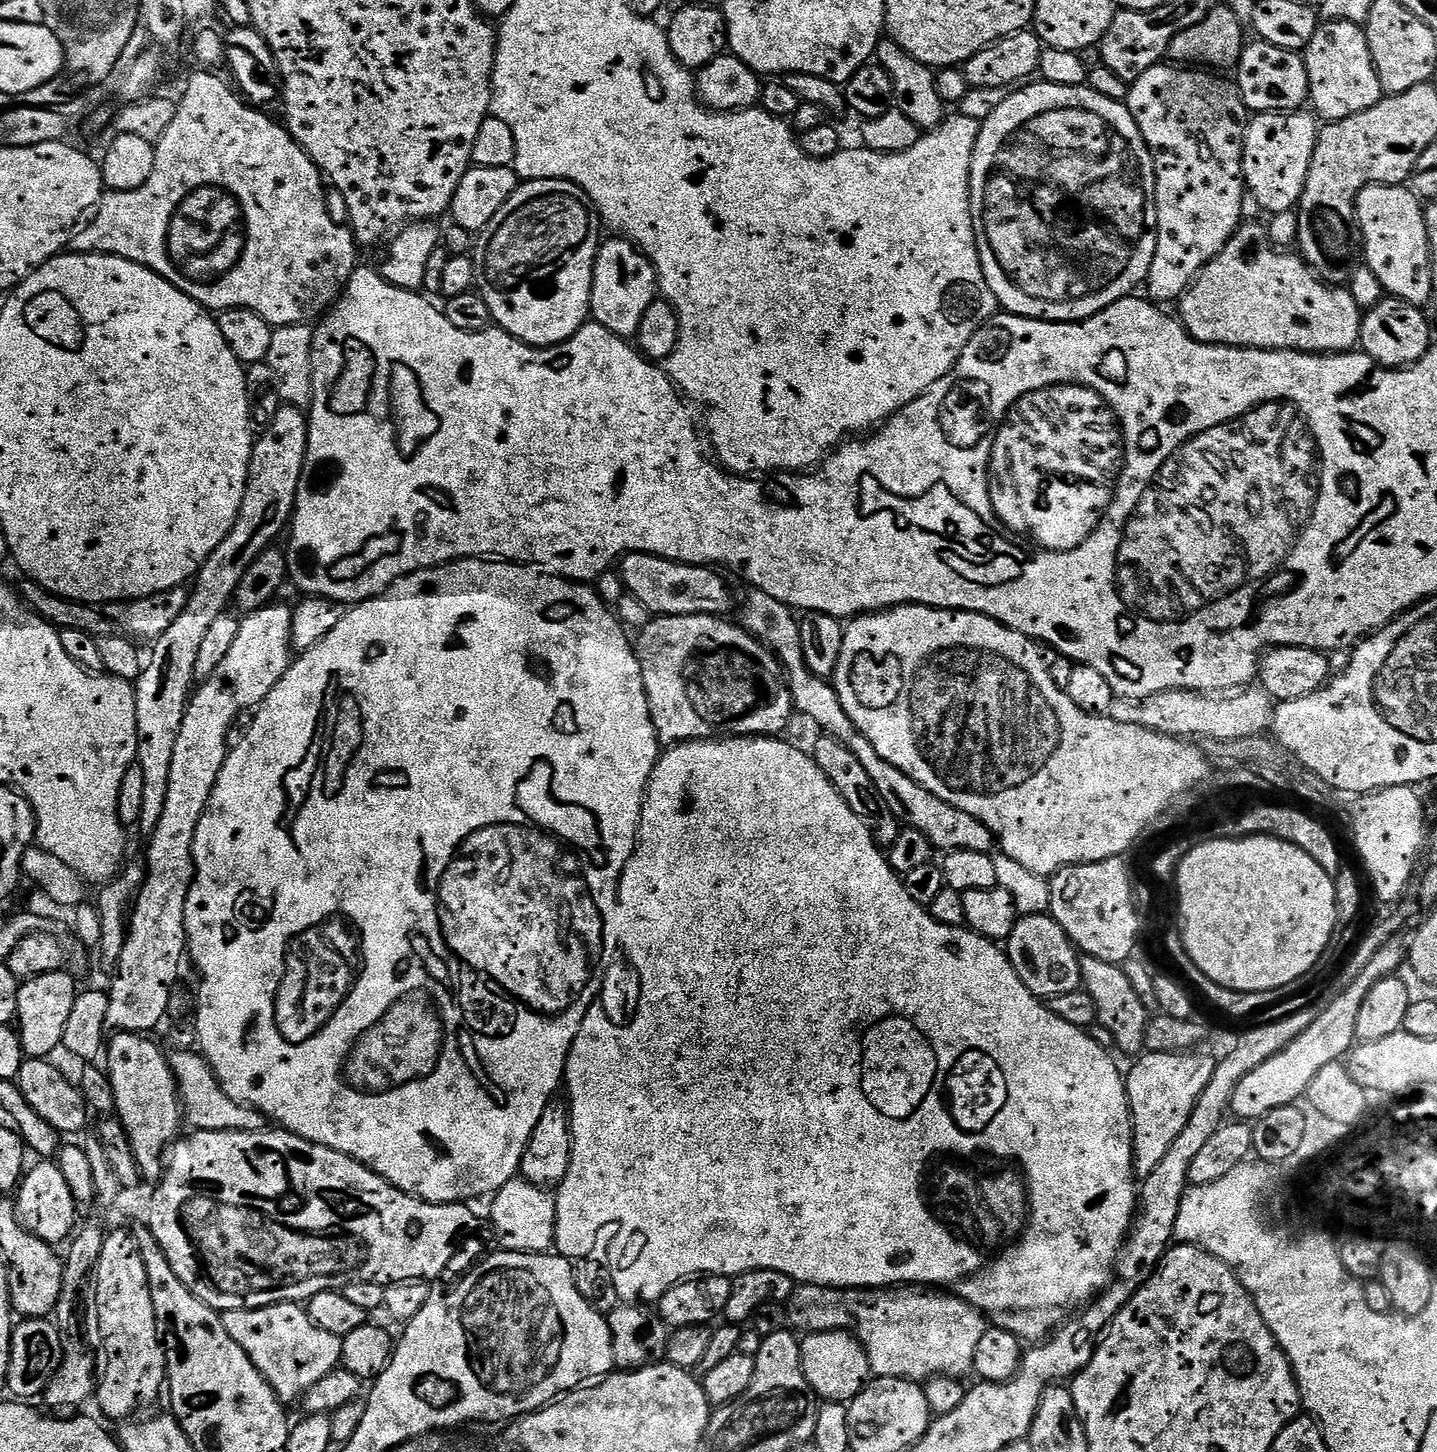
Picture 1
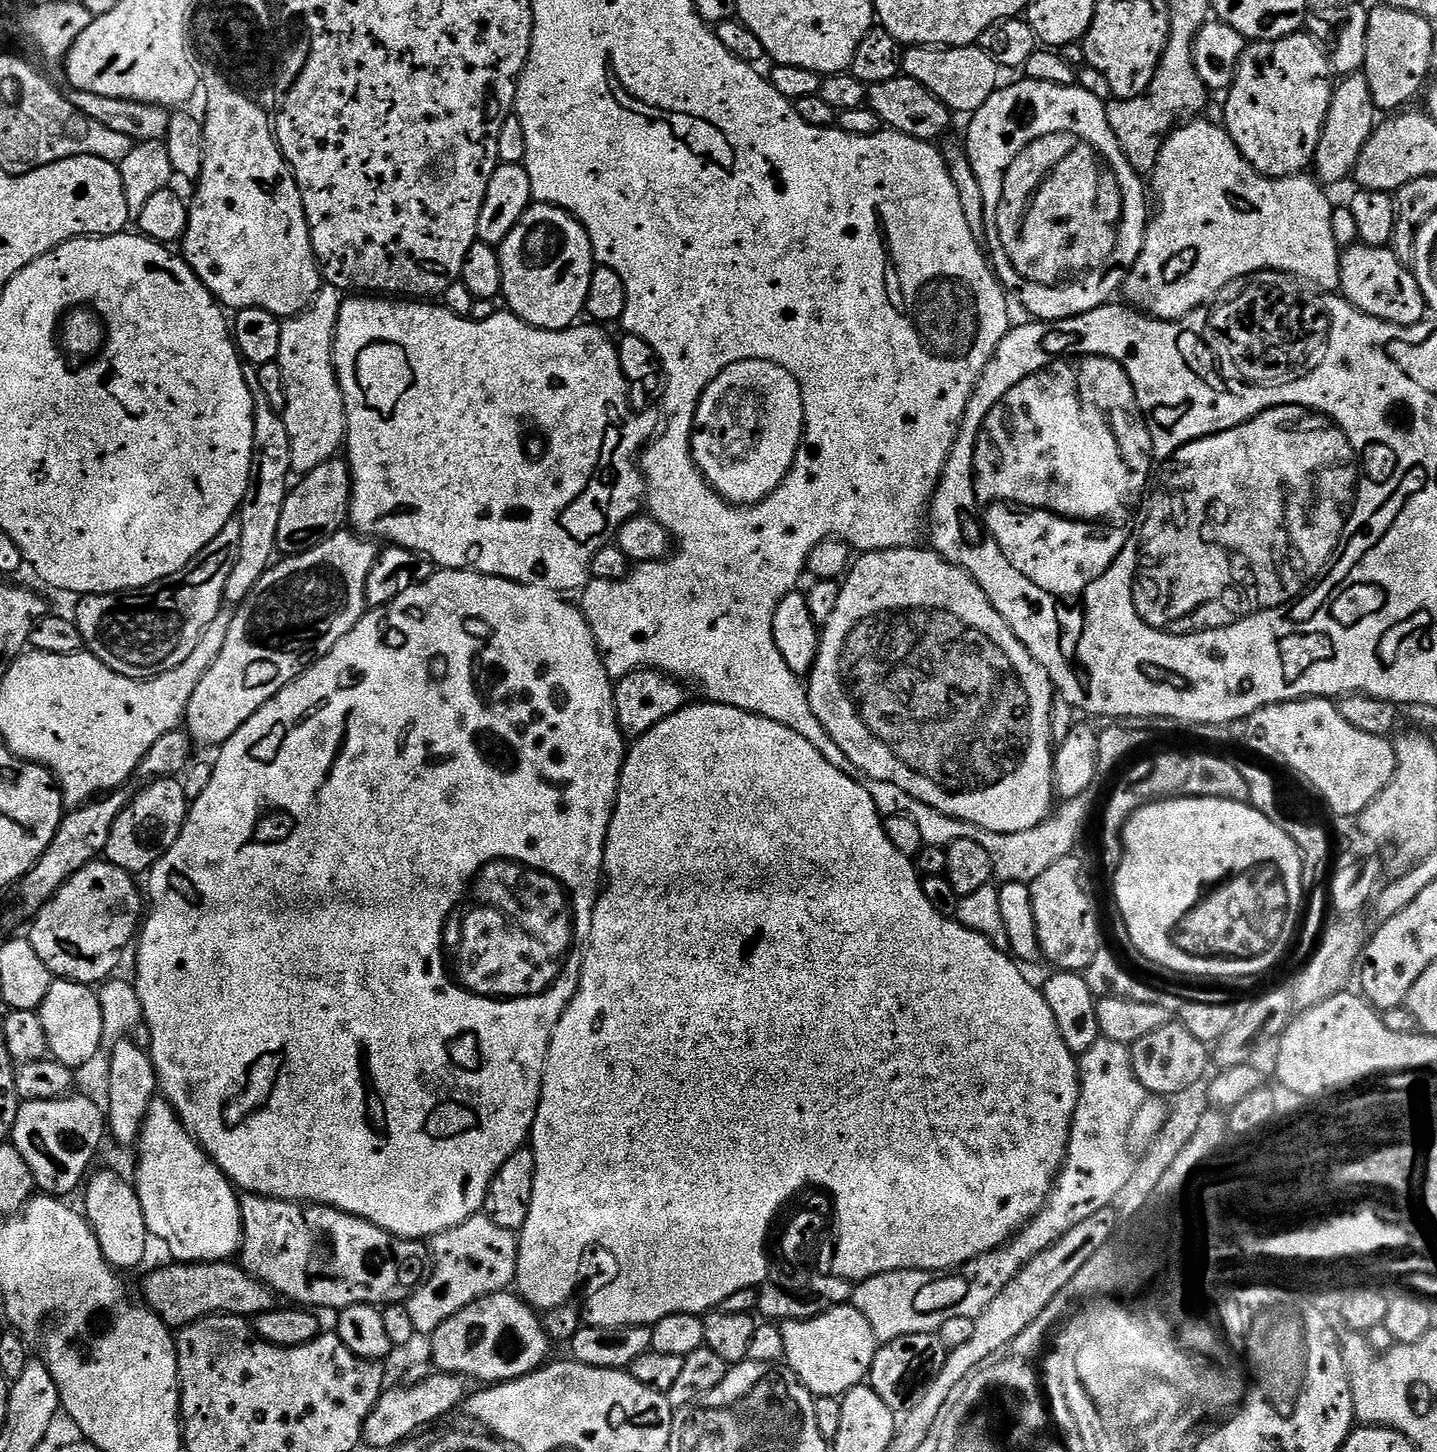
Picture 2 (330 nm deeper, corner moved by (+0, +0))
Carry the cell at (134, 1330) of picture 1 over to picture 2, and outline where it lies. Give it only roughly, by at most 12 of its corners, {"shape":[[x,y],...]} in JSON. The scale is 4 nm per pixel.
{"shape":[[100,1172],[83,1215],[106,1262],[143,1262],[150,1241],[135,1187]]}

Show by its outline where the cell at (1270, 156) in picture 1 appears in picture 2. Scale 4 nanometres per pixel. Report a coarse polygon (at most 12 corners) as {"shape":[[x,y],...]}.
{"shape":[[1308,34],[1252,42],[1223,127],[1263,176],[1316,159],[1334,73]]}

